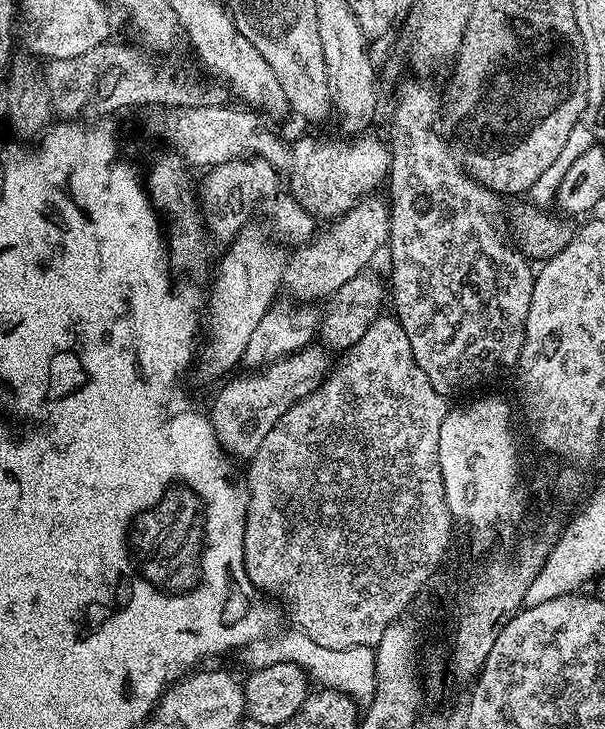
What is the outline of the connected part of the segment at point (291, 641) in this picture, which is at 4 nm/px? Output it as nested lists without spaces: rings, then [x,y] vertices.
[[[291,631],[252,641],[250,651],[253,665],[256,668],[265,668],[278,662],[290,662],[304,669],[315,683],[317,680],[317,685],[336,688],[356,701],[357,705],[371,704],[376,693],[376,653],[373,649],[354,646],[342,650],[330,650],[330,646],[318,646],[318,642],[314,642],[314,638],[310,638],[305,632]]]

